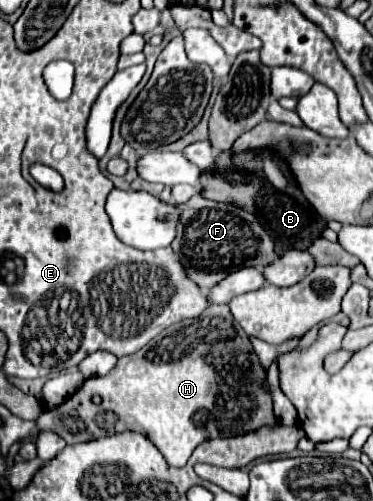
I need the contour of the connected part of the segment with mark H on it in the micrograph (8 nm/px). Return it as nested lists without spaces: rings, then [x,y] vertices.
[[[210,306],[198,318],[178,322],[160,332],[138,352],[122,356],[114,372],[108,376],[88,378],[82,390],[68,396],[62,404],[48,408],[38,418],[38,428],[54,430],[66,440],[66,444],[90,442],[122,430],[140,432],[162,452],[170,466],[182,468],[192,450],[204,440],[216,436],[242,436],[276,424],[270,394],[260,390],[260,380],[266,384],[266,372],[252,352],[248,336],[242,332],[242,328],[238,328],[238,322],[232,320],[226,306]]]

